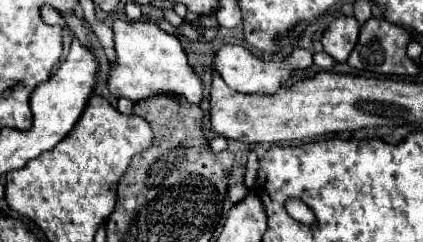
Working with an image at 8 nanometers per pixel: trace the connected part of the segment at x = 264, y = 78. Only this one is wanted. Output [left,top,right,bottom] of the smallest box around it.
[212,45,312,95]

